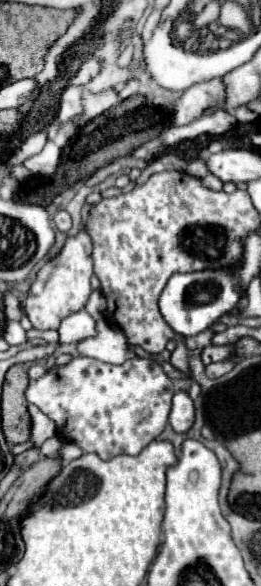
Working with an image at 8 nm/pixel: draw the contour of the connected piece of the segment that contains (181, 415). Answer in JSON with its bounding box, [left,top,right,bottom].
[170,391,194,433]

